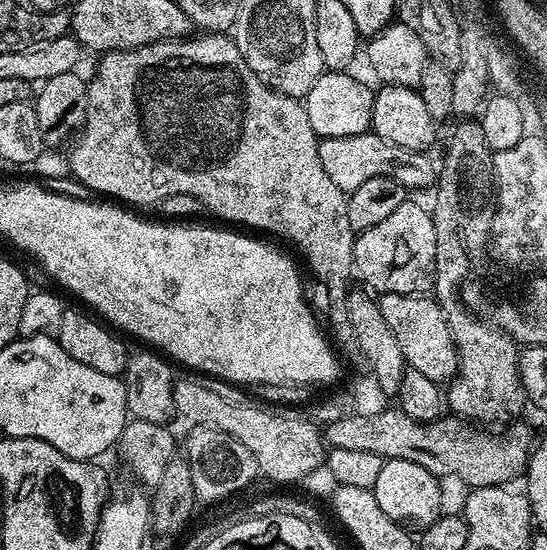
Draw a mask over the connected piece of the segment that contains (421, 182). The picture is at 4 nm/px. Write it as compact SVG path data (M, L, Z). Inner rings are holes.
M366 131L350 137L322 137L317 141L319 163L323 163L323 171L331 175L331 183L339 187L345 194L351 194L362 186L367 179L376 176L390 177L401 184L406 191L425 189L434 184L439 176L438 166L425 151L395 147L387 143L378 133Z

